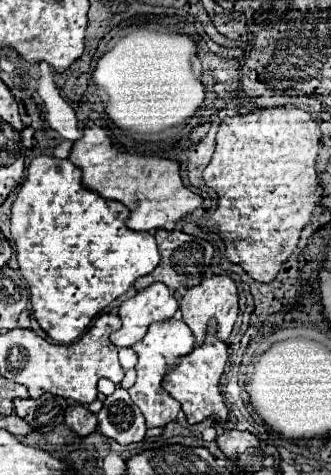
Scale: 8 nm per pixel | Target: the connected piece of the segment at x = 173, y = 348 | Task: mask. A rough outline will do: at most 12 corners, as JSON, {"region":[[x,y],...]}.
{"region":[[183,320],[155,322],[133,350],[131,400],[147,428],[173,422],[181,404],[163,376],[195,348]]}

